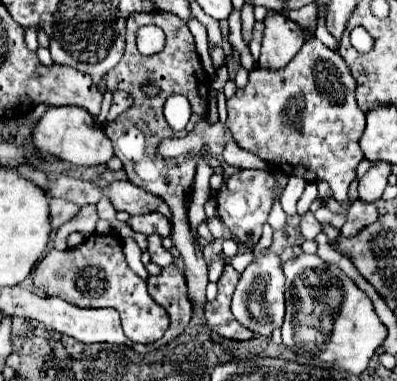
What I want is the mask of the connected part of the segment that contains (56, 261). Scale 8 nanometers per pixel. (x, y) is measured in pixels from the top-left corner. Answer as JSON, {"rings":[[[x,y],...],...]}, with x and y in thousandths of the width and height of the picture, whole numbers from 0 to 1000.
{"rings":[[[232,614],[181,661],[126,656],[81,709],[86,751],[116,777],[146,777],[186,803],[247,808],[282,803],[302,819],[307,861],[317,882],[338,898],[393,898],[413,882],[428,856],[428,829],[418,808],[393,798],[373,761],[368,740],[322,703],[317,672],[307,661],[307,635],[292,614]]]}

